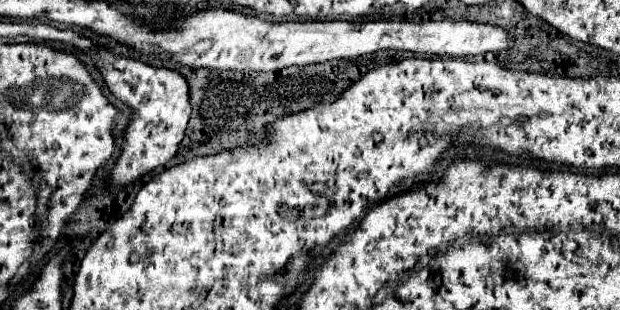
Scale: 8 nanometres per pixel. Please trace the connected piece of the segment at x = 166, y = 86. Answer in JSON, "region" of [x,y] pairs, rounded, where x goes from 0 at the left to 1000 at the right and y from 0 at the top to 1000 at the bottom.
{"region":[[[184,168],[177,174],[177,206],[165,219],[165,245],[177,297],[216,348],[216,374],[203,419],[197,503],[190,510],[187,542],[174,561],[174,581],[184,606],[200,606],[210,587],[226,581],[232,561],[268,535],[281,510],[310,361],[306,277],[284,226],[248,219],[219,187],[200,187]]]}

